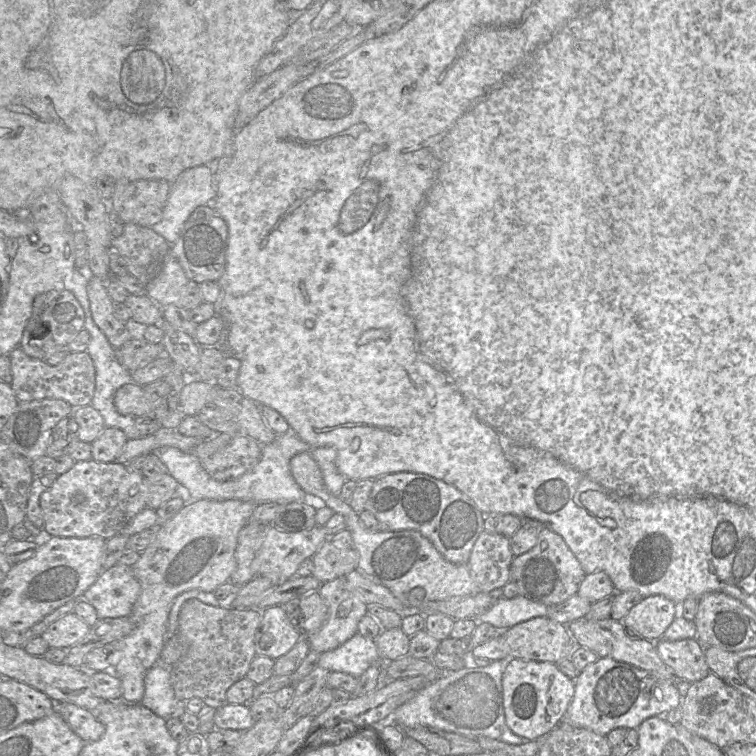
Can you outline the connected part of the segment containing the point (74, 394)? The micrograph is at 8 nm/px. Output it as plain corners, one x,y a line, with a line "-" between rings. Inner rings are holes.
16,347
9,354
11,361
11,389
19,402
59,399
66,401
74,409
91,405
95,391
95,366
89,354
70,352
59,364
48,365
43,360
33,358

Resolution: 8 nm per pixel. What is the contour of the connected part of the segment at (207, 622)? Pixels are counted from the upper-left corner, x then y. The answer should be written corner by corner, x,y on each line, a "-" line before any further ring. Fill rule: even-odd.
190,599
182,605
178,617
178,637
182,645
182,655
170,668
171,685
177,700
187,701
197,697
215,709
227,703
227,690
246,676
249,665
256,656
254,638
261,614
262,611
257,609
235,609
228,604
213,607
197,599

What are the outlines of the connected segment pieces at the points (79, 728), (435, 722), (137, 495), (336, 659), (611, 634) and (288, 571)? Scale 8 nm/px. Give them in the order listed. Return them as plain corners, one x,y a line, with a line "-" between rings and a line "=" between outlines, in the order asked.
56,703
57,711
70,728
85,742
95,742
105,733
96,713
71,703
=
471,651
471,657
470,661
467,661
466,659
466,666
463,667
462,669
452,672
452,673
444,673
439,679
437,679
434,683
430,684
429,686
423,688
420,690
411,700
407,701
403,705
401,705
399,708
397,708
393,713
392,713
392,718
389,720
389,722
394,722
400,729
412,729
414,727
428,727
428,728
434,728
434,729
439,729
439,730
444,730
448,732
453,732
457,733
469,738
477,738
480,736
485,736
489,738
493,738
496,740
503,741
508,744
512,745
520,745
528,742
529,740
518,736
515,734
506,724
505,721
505,713
504,713
504,706
503,706
503,688
502,688
502,677
503,677
503,672
505,670
505,663
506,661
492,661
490,662
487,666
484,667
478,667
474,663
474,659
477,659
472,656
472,651
=
93,459
76,461
70,470
58,475
54,483
40,496
43,515
42,535
45,537
87,538
99,536
105,540
120,533
125,526
147,507
147,487
142,473
134,472
118,461
97,462
=
356,633
339,647
321,654
318,666
359,678
373,663
383,661
375,640
=
580,618
569,623
567,628
578,646
588,648
599,657
610,657
614,660
631,664
642,670
650,671
657,677
671,680
675,683
676,678
673,671
661,660
657,653
656,641
649,641
641,637
630,639
627,636
627,629
621,621
611,618
597,621
=
273,525
266,526
264,541
252,562
254,575
268,577
273,586
284,583
297,575
299,565
305,559
312,558
328,539
324,526
316,525
310,530
295,533
280,531

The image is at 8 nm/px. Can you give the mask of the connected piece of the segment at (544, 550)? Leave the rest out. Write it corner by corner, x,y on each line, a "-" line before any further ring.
544,526
537,537
535,546
513,558
509,581
516,585
518,595
551,607
575,595
585,575
580,562
564,539
549,527

